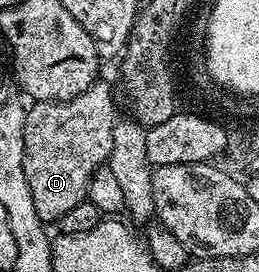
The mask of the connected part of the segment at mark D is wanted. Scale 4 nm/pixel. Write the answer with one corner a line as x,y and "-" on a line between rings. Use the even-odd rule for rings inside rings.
103,81
91,83
73,99
36,101
31,106
24,113
24,172
34,197
34,209
38,209
38,217
45,225
52,225
59,221
62,213
87,200
90,177
107,164
110,149
114,149
118,112
112,100
112,87

